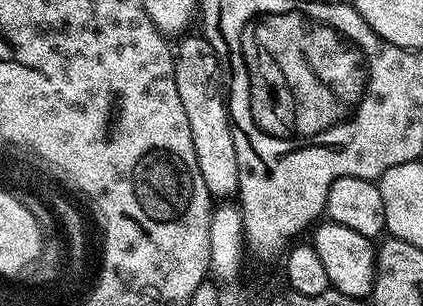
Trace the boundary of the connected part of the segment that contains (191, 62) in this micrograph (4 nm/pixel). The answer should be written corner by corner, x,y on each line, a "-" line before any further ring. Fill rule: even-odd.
197,37
197,39
185,39
180,40
181,48
175,51
175,85
179,89
179,101
183,101
183,110
187,113
187,121
191,124
191,141
195,145
195,157
199,161
199,173
203,173
203,181
207,185
210,196
214,200
220,201
220,199
225,199
221,201
229,201
234,198
237,194
237,186
239,185
239,161
235,157
235,141
233,140
233,125
229,121
229,104
227,102
226,96
223,94
223,83
221,83
217,78
220,77
221,71
223,75
223,67
221,67
217,62
219,62
219,56
216,51
211,49
211,45
204,39
204,37

